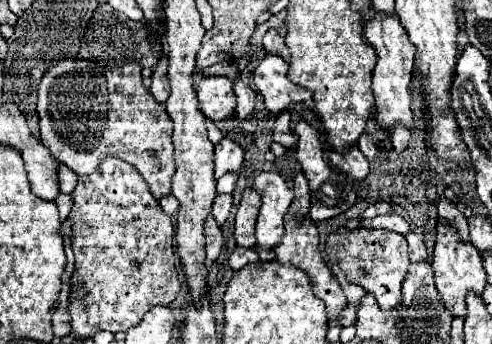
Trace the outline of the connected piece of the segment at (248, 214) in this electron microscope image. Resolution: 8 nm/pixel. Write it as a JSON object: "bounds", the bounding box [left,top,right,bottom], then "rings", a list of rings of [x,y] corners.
{"bounds":[235,188,261,248],"rings":[[[245,188],[237,216],[235,216],[235,240],[243,248],[253,248],[255,246],[255,222],[261,206],[261,196],[255,194],[253,188]]]}

